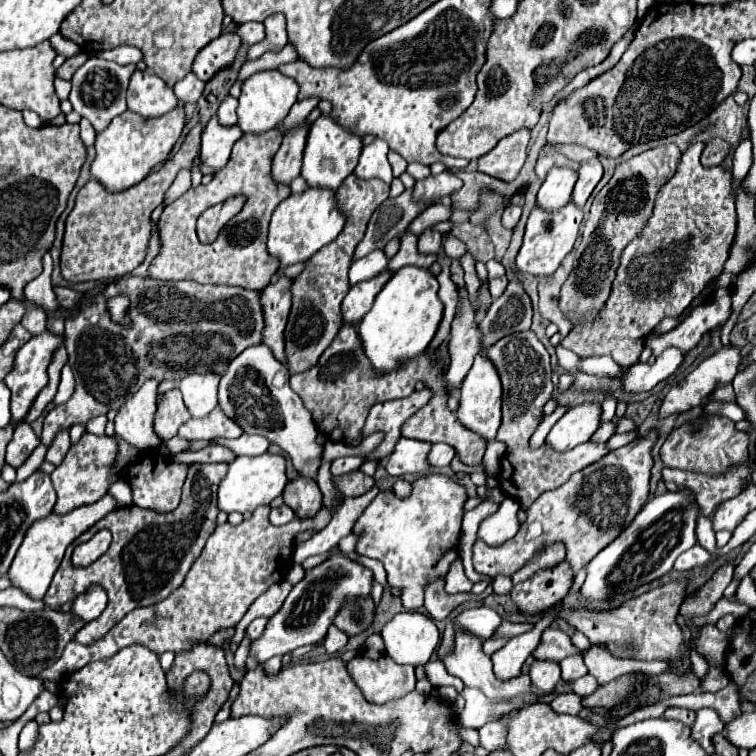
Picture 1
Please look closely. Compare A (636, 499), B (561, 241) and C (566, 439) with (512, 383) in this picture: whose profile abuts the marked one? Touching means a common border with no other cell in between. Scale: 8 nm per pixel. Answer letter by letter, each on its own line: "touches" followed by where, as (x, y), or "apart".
A: touches (566, 480)
B: apart
C: touches (566, 450)

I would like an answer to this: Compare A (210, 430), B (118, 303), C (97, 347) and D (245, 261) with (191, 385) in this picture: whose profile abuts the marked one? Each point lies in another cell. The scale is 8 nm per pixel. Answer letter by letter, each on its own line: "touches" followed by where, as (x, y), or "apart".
A: touches (205, 415)
B: apart
C: touches (199, 373)
D: apart

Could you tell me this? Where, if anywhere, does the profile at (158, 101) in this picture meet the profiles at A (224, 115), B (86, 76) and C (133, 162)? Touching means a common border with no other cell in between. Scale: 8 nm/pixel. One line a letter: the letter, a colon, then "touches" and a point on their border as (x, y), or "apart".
A: apart
B: touches (126, 89)
C: touches (151, 117)

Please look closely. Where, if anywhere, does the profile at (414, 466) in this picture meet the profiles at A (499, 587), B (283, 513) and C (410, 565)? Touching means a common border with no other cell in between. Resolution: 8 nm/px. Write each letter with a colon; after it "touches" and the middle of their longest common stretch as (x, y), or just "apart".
A: apart
B: apart
C: touches (426, 474)

